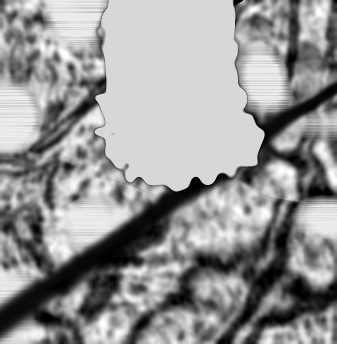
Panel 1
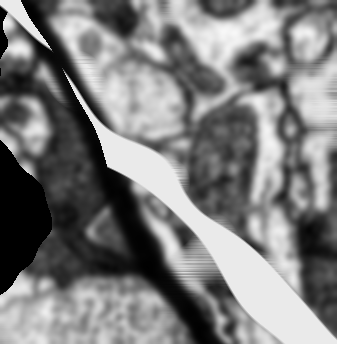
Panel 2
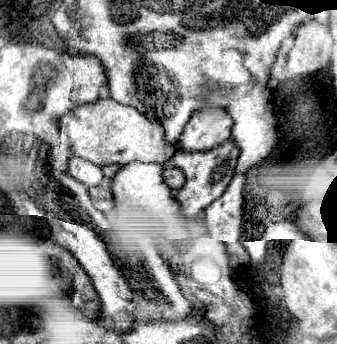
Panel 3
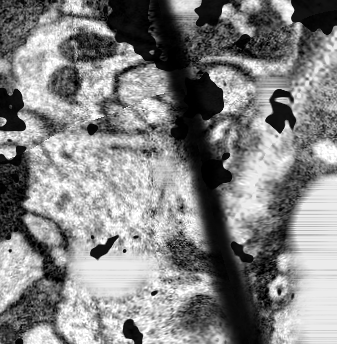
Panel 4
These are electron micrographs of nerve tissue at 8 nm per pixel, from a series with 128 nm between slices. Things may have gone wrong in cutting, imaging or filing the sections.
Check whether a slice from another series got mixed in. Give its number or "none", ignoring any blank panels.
1

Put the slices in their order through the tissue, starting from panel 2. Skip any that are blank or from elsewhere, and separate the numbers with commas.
2, 3, 4

